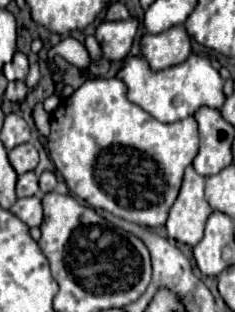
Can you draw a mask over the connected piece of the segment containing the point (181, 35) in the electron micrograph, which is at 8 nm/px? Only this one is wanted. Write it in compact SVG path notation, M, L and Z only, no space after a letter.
M175 26L159 34L145 34L139 48L141 56L157 72L185 62L191 54L191 40L183 26Z

